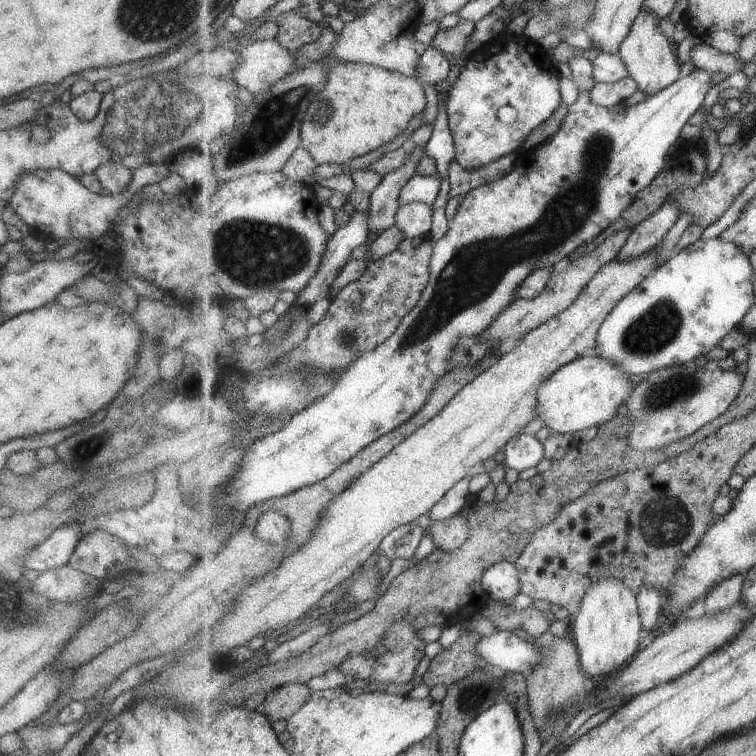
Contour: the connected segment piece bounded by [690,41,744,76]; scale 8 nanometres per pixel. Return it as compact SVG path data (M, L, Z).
M705 41L693 47L690 52L690 60L697 69L723 72L727 76L741 71L744 65L744 62L736 58L735 54L719 52Z

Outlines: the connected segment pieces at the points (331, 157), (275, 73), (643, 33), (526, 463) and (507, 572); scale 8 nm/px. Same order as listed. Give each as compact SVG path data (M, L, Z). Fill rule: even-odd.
M336 62L325 90L309 105L300 146L317 164L344 164L395 140L425 108L425 90L416 77L374 64Z
M277 39L250 42L241 48L241 64L232 77L239 87L261 94L297 70L295 55Z
M643 8L632 24L632 31L620 46L619 56L629 68L631 77L639 84L639 90L647 97L655 96L664 88L671 86L681 76L680 60L676 56L675 44L671 38L664 36L659 28L657 12L651 12L649 8Z
M527 433L513 436L513 440L509 440L503 451L504 462L517 472L523 472L531 466L536 467L543 458L546 458L543 443L534 435Z
M509 561L493 564L482 577L482 588L493 600L511 601L521 593L517 566Z

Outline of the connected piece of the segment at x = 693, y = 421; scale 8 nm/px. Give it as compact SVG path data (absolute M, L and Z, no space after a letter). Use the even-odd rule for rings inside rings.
M695 362L677 364L677 366L673 365L649 373L638 381L637 390L633 392L632 399L626 403L628 416L635 420L635 428L629 434L629 444L633 444L636 450L659 450L659 448L665 448L667 444L683 440L685 436L691 436L693 432L697 432L699 428L705 427L706 424L728 411L728 408L737 400L737 396L741 394L744 382L745 376L736 372L734 367L727 370L719 367L713 371L704 367L697 368Z

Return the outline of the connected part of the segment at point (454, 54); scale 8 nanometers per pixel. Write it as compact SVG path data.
M463 19L461 24L453 28L437 31L430 45L445 52L445 56L448 56L453 64L463 66L467 62L467 59L463 58L467 50L467 42L473 38L475 28L476 22Z

